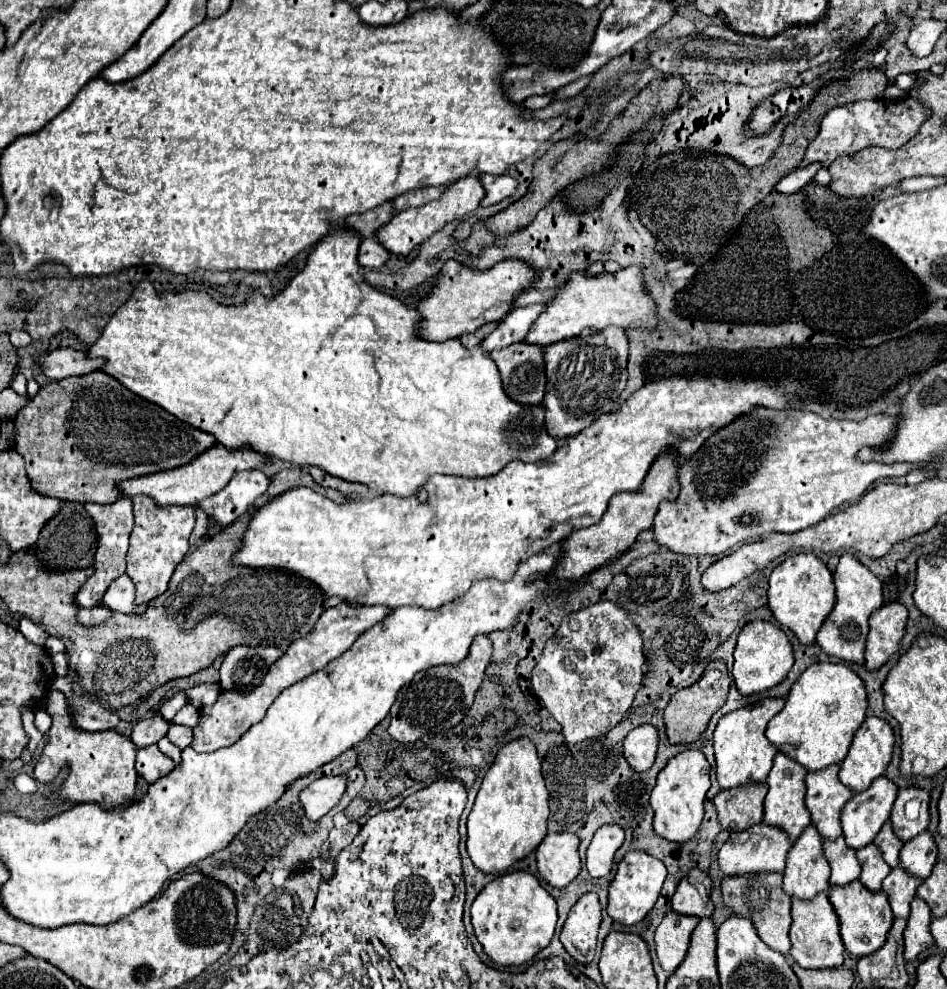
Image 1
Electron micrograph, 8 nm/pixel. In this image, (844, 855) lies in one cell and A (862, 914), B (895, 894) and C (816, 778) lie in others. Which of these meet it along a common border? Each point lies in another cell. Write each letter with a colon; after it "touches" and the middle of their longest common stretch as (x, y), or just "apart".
A: touches (844, 885)
B: apart
C: touches (834, 839)

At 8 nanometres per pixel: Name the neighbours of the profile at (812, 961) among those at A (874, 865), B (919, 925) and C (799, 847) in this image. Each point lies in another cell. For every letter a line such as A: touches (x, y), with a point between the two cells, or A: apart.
A: apart
B: apart
C: touches (810, 899)

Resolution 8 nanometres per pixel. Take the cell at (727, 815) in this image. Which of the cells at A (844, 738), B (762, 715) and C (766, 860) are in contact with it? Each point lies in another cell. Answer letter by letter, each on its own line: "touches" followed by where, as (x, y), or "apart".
A: apart
B: touches (742, 785)
C: touches (747, 829)

